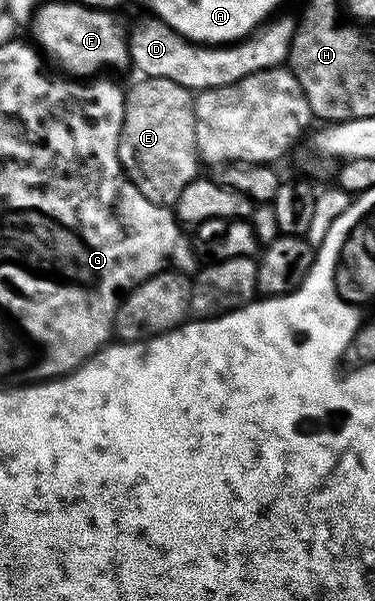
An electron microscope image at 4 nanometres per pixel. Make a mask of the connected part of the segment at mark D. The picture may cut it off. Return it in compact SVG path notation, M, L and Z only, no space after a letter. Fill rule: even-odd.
M147 18L138 20L130 27L128 58L131 66L136 66L141 76L149 79L169 79L187 87L193 93L238 83L250 73L279 67L285 62L287 53L292 48L293 28L284 27L280 31L279 25L272 22L235 45L205 45L185 39L161 19Z

